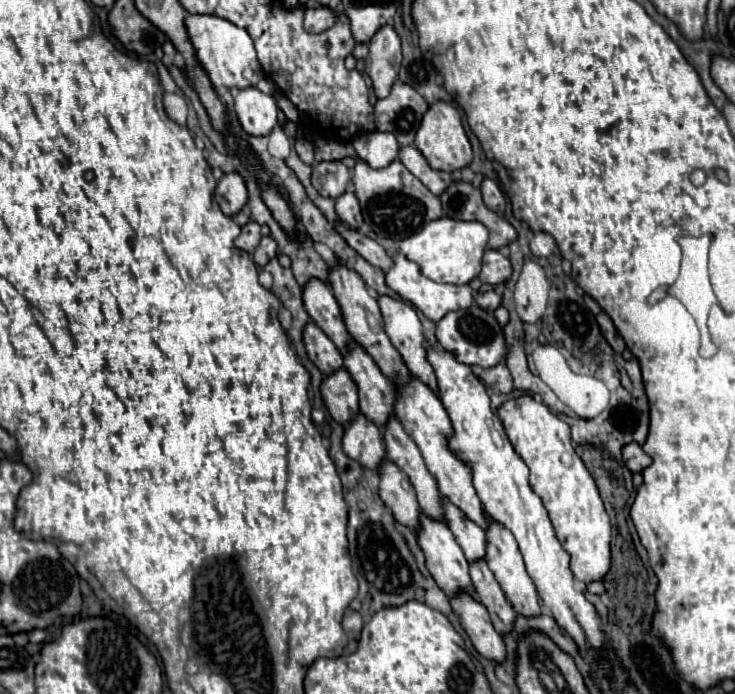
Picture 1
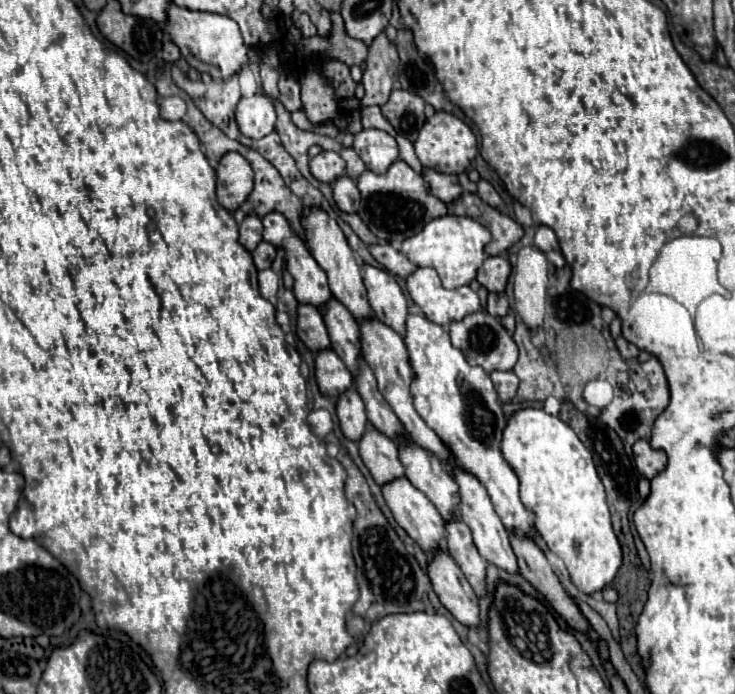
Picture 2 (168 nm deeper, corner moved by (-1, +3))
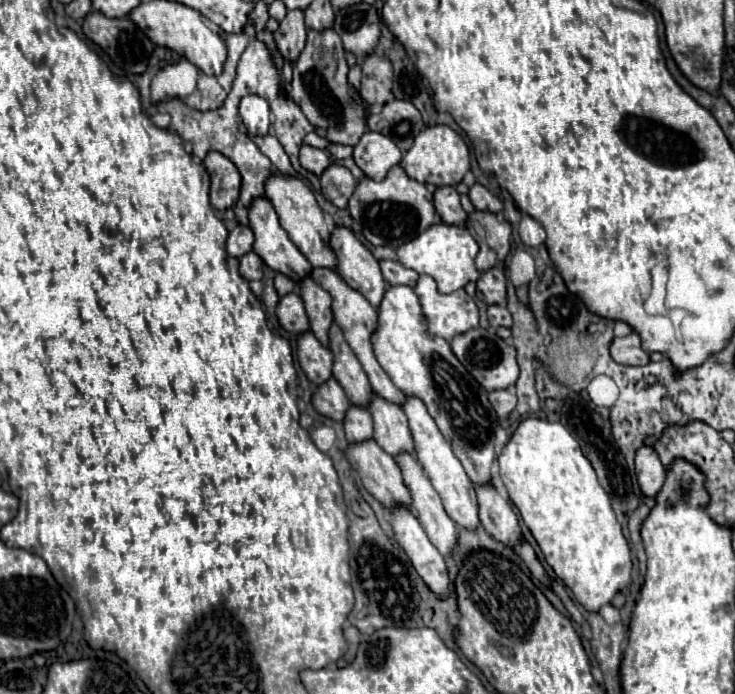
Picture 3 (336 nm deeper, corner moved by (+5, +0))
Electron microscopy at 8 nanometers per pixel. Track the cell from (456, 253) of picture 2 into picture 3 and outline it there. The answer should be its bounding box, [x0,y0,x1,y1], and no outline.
[398,224,480,294]

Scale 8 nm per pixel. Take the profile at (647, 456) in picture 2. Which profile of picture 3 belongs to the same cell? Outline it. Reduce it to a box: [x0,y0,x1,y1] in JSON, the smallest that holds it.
[636,446,666,496]

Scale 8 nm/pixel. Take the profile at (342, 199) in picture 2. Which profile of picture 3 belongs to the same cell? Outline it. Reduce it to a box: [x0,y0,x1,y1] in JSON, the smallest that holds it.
[320,164,356,208]

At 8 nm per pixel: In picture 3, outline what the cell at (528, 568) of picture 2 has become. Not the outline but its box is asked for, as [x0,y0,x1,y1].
[478,486,524,548]

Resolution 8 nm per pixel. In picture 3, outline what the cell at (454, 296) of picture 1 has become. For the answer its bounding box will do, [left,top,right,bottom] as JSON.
[414,274,478,342]

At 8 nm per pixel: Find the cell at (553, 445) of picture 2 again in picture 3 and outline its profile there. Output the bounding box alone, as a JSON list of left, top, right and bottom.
[498,416,632,612]

